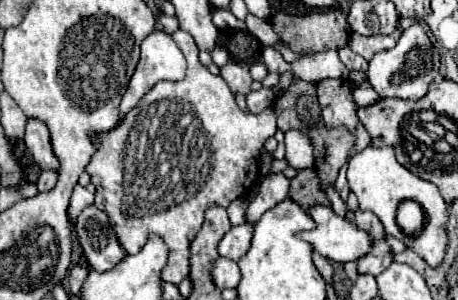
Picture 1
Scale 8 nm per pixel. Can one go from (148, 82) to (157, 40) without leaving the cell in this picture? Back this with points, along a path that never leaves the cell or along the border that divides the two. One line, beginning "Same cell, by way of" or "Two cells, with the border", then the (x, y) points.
Same cell, by way of (149, 76)

